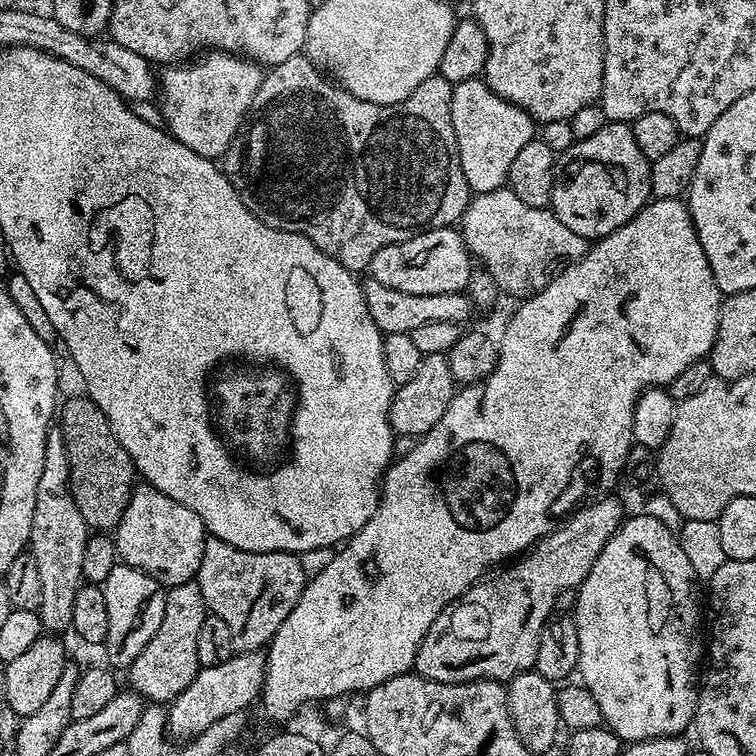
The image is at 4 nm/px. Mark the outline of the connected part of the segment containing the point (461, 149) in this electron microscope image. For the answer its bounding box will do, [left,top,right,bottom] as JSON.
[450,78,538,194]

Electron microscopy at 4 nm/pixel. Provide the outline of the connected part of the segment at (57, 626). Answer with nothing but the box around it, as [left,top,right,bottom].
[28,426,89,634]

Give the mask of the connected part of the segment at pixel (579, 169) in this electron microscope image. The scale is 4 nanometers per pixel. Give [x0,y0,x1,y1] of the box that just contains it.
[550,122,651,242]

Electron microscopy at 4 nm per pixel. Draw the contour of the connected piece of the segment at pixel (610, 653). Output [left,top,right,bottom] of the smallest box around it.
[574,515,702,742]

